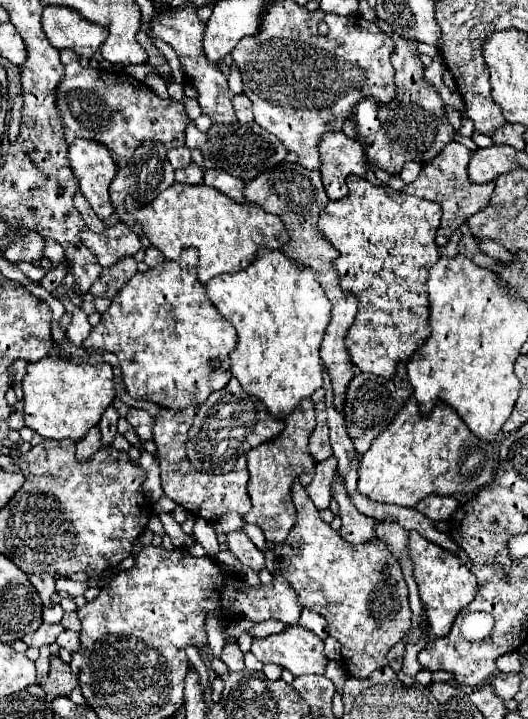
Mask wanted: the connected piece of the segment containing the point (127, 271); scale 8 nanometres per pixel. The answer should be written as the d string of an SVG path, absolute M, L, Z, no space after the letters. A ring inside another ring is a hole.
M132 257L122 259L116 265L104 269L100 273L96 283L92 283L92 287L90 287L90 295L112 299L134 273L136 273L136 261Z

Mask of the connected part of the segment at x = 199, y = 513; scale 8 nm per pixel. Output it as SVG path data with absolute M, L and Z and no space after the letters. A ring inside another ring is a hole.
M162 409L160 417L156 417L154 423L154 443L160 453L160 477L162 477L162 489L166 497L170 497L174 503L184 507L186 511L194 513L196 517L204 517L206 521L216 521L228 511L236 511L240 515L248 513L252 503L246 491L248 483L248 469L246 469L246 455L242 455L236 461L236 469L226 475L212 475L212 473L198 473L192 469L192 465L186 459L186 437L188 429L194 421L196 409L184 409L184 411L172 411Z

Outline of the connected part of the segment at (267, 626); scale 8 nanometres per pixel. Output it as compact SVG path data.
M270 619L270 621L262 621L262 623L256 623L256 625L254 625L254 627L248 631L248 635L250 635L252 639L258 639L258 637L268 637L268 635L272 635L272 633L284 631L286 627L288 627L286 623Z

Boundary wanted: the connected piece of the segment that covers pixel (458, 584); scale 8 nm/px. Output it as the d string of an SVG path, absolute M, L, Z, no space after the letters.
M410 531L408 553L410 553L412 565L414 565L414 579L420 587L420 597L422 597L422 603L426 607L432 635L444 637L450 631L456 615L474 599L476 579L456 555L452 555L450 551L442 549L436 543L430 543L418 531Z

